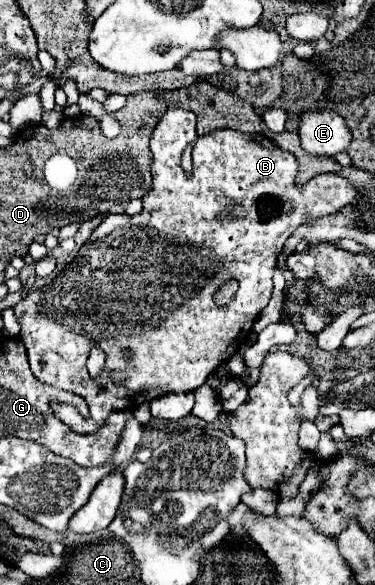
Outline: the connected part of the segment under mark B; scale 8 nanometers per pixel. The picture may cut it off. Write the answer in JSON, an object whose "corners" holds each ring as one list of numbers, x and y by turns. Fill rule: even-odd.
{"corners":[[168,109,162,117,162,121,156,125,156,131,152,133,152,139,150,139,150,149,152,149,152,175,154,175,154,181,152,181,152,191,148,195,144,195,144,211,140,215,132,215,132,217,104,217,104,221,94,229,92,237,88,239,88,243,82,245,82,249,78,251,76,259,62,271,56,275,54,281,50,281,48,285,36,289,36,291,30,291,16,307,16,319,18,323,22,325,22,331,20,331,20,339,22,343,26,345,28,349,28,357,30,357,30,369,32,373,36,375,38,381,42,383,48,383,48,385,54,385,58,389,66,389,66,391,72,391,72,393,78,393,82,395,86,401,88,401,88,407,90,407,90,416,84,421,84,427,80,429,82,433,94,433,96,432,102,423,106,421,108,413,112,413,112,409,136,409,140,403,144,401,152,401,160,395,166,395,166,393,172,393,172,391,182,391,182,393,190,393,194,389,198,389,200,385,206,383,208,375,214,373,224,361,228,361,242,345,244,341,248,339,248,333,252,331,252,325,254,321,258,319,260,311,268,305,270,301,270,295,272,295,272,269,274,269,274,263,276,263,276,257,278,253,282,251,286,239,294,233,294,229,298,225,302,225,304,221,308,219,314,219,314,217,324,217,324,215,330,215,330,213,336,213,340,211,342,207,346,207,348,203,352,203,352,199,356,197,356,187,342,175,336,175,336,173,324,173,324,175,316,175,312,177,304,189,296,189,294,187,294,177,296,177,296,171,298,171,298,165,296,165,296,159,292,153,286,153,282,151,280,147,276,147,272,141,264,139,264,135,258,135,258,133,240,133,240,131,232,131,232,129,218,129,218,131,212,131,208,135,198,135,194,133,192,139,186,139,184,143,180,141,180,147,178,147,178,153,174,155,172,151,172,115,188,115,186,111,182,109],[186,145,192,145,192,161,194,161,194,167,192,167,192,175,188,179,186,171,182,169,180,165,180,151,186,147],[226,279,236,279,240,281,240,289,234,297,234,301,228,305,228,307,218,307,212,299,214,291,226,281],[94,345,100,345,104,351,106,351,106,371,104,375,100,377,90,377,88,375,88,369,86,369,86,359,88,359,88,353],[128,347,132,351,132,359,130,363,124,361,122,357,122,349],[116,369,122,369,126,373,126,381,122,383,114,383,110,373,116,371]]}

